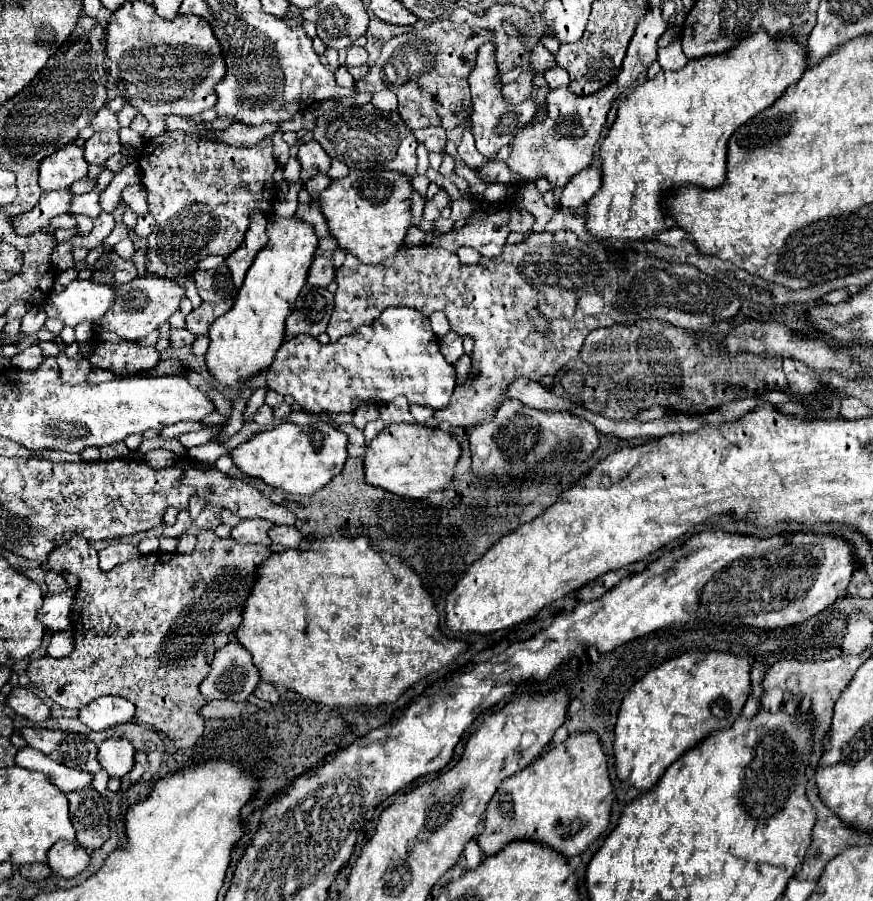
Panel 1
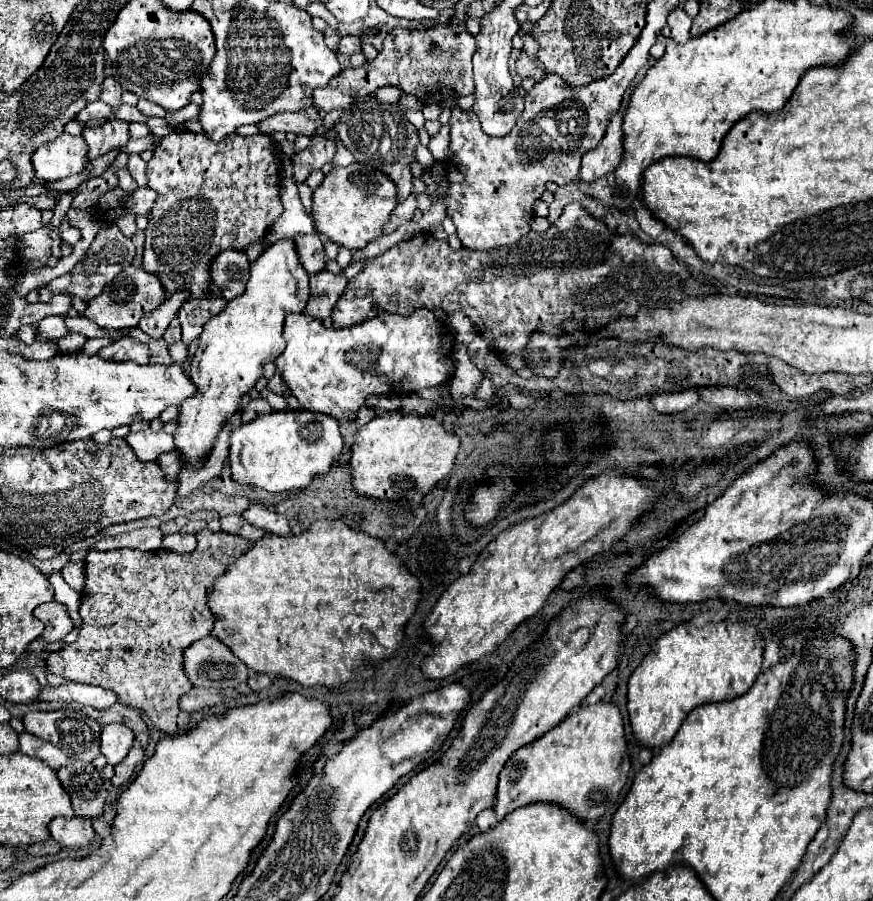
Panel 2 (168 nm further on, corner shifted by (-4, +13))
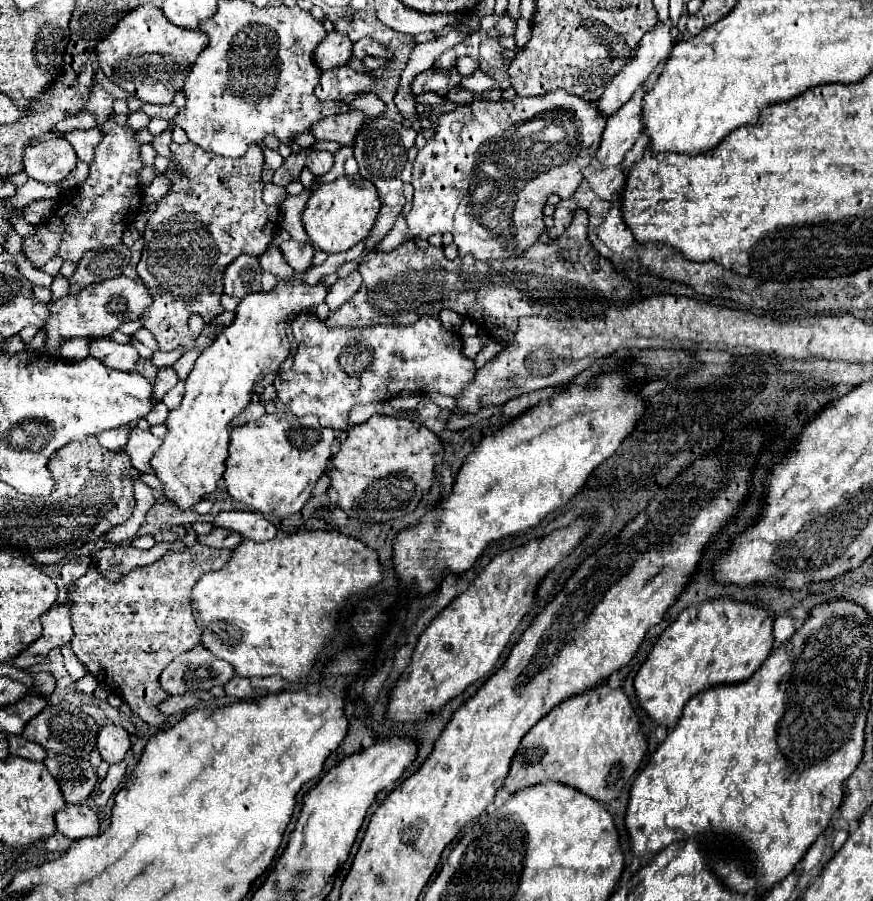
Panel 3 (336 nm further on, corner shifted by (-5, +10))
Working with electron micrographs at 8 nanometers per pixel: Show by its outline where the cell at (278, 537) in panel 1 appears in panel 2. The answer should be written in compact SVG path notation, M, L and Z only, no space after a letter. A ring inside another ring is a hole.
M250 505L250 507L242 513L242 517L244 517L250 525L260 527L260 529L264 529L266 533L272 533L272 535L290 535L290 525L288 525L288 521L286 521L282 515L278 515L276 511L264 507L264 505Z

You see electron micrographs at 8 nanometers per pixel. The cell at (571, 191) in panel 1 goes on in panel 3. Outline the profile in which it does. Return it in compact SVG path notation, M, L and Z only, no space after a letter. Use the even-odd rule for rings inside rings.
M641 86L627 104L611 120L607 120L601 146L597 150L597 160L603 166L617 166L623 162L623 156L629 148L633 148L635 140L643 132L643 96L645 86Z

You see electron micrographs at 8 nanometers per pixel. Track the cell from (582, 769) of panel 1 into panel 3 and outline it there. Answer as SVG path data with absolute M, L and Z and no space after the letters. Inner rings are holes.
M603 682L597 688L563 700L527 732L513 756L505 788L515 794L521 788L551 778L571 784L603 804L611 804L619 796L623 784L637 772L645 752L647 738L641 734L641 722L627 694Z

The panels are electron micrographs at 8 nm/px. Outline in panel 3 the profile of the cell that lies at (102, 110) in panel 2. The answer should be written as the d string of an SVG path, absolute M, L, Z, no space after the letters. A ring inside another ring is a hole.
M79 112L75 116L69 116L61 122L55 124L53 132L73 132L73 130L89 130L89 128L95 128L97 122L95 122L95 116L91 112Z

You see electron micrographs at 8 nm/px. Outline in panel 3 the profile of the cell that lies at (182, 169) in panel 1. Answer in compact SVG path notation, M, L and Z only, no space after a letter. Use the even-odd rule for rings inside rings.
M187 142L183 146L171 144L171 150L175 154L175 160L183 166L185 176L179 176L173 166L167 170L167 178L171 178L171 190L167 196L163 196L157 202L155 212L149 216L145 230L143 230L143 254L137 264L137 274L147 286L149 294L153 296L153 304L143 310L141 322L147 330L153 332L159 350L169 352L175 348L183 350L205 350L211 346L215 336L223 332L223 328L215 330L201 330L197 336L189 330L187 320L197 314L205 320L205 326L223 314L221 306L221 296L223 296L223 272L227 264L231 264L239 254L249 254L249 256L261 256L269 242L275 236L275 228L279 228L279 208L277 206L267 206L261 200L261 170L263 170L263 150L261 146L253 144L245 156L241 158L223 158L215 156L211 152L205 152L193 142Z

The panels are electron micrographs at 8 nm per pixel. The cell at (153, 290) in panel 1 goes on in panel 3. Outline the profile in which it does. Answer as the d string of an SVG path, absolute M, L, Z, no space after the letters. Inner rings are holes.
M117 276L111 280L89 284L77 296L67 294L59 300L49 302L51 316L45 324L45 348L59 350L63 342L77 336L83 336L89 340L111 336L121 324L139 320L143 308L147 308L149 304L151 304L151 296L139 278L131 280L125 276Z

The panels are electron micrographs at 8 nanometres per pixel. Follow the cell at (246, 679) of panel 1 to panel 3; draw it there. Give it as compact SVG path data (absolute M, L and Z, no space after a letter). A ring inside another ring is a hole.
M197 644L193 650L177 656L159 676L167 694L187 694L225 686L235 676L231 664L211 656L207 648Z

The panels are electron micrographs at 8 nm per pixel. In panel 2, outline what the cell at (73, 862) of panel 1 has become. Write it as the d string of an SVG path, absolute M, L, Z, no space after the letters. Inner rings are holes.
M56 817L50 823L50 833L62 847L70 847L70 849L90 847L90 843L96 837L96 833L92 829L92 821L80 819L80 817L72 817L72 819Z

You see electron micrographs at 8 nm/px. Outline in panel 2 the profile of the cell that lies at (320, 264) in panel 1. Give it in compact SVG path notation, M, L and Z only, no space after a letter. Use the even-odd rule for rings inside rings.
M296 235L294 241L298 241L298 257L302 257L302 267L312 275L320 273L326 265L324 245L318 235Z

